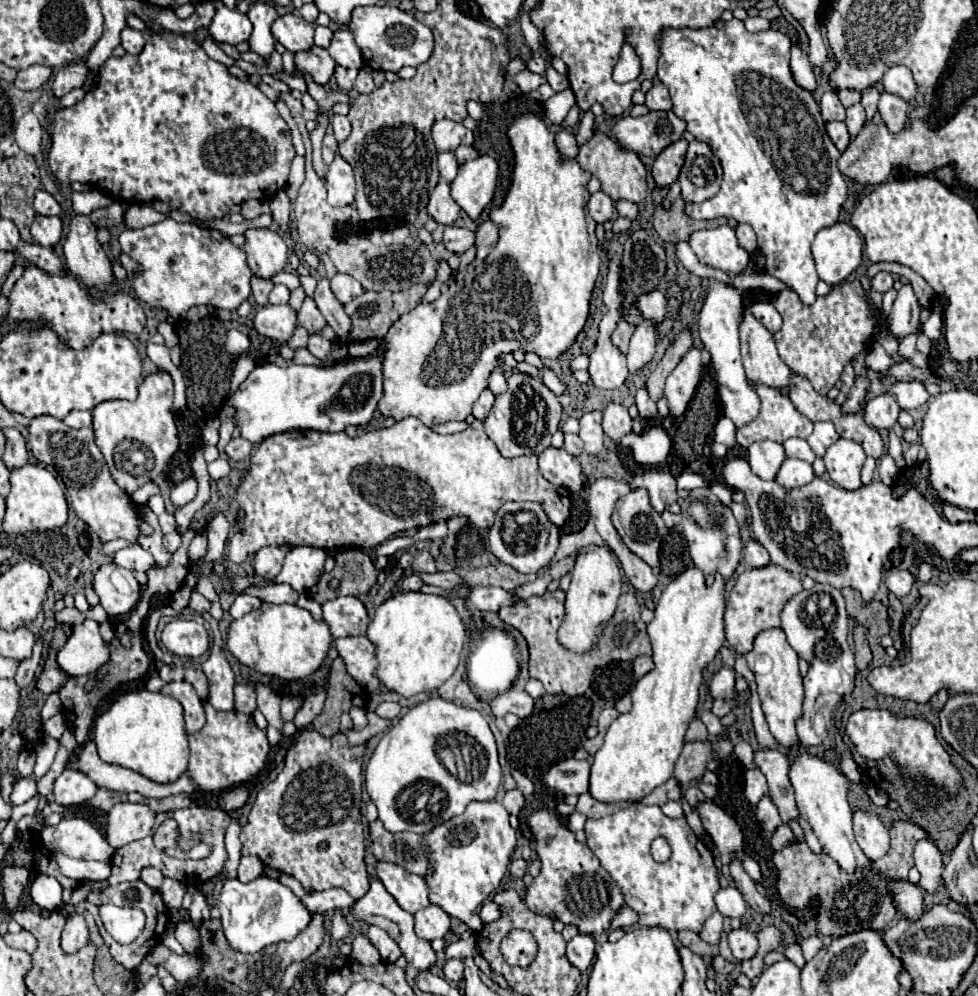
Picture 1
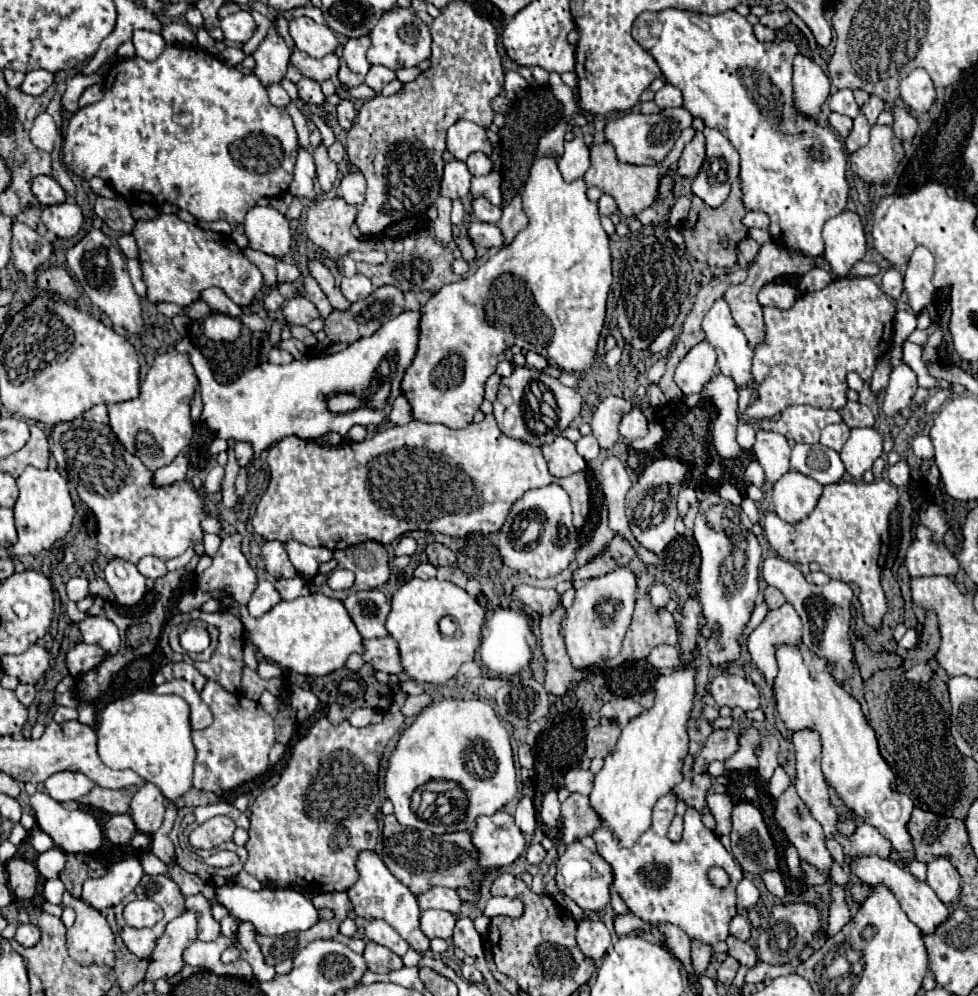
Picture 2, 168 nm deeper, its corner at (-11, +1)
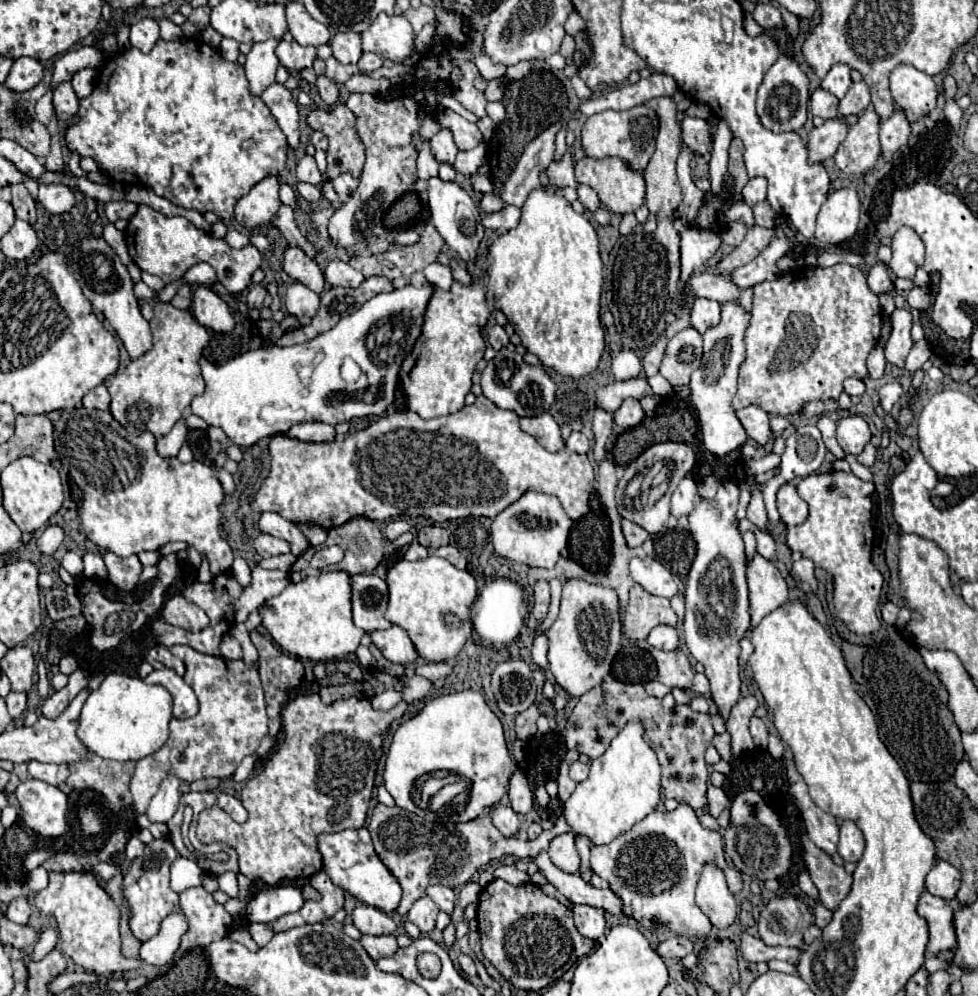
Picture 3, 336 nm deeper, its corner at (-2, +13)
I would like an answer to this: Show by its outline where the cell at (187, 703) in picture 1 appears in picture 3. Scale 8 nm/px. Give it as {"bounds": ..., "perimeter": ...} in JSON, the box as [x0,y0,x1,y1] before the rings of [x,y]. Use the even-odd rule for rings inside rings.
{"bounds":[145,669,199,719],"perimeter":[[[159,669],[149,673],[145,683],[157,683],[163,685],[171,695],[173,695],[173,717],[175,719],[187,719],[197,715],[199,711],[199,701],[195,691],[185,683],[181,675],[177,675],[173,669]]]}

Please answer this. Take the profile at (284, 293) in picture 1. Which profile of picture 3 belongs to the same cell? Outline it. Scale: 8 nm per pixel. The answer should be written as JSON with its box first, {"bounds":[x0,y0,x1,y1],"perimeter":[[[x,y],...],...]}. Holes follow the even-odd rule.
{"bounds":[247,285,267,309],"perimeter":[[[253,285],[249,289],[249,295],[247,295],[247,305],[255,307],[255,309],[261,309],[265,295],[267,295],[267,289],[263,285]]]}

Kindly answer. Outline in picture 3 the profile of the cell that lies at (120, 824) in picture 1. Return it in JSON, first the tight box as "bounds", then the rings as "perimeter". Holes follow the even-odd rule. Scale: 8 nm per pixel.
{"bounds":[131,647,267,813],"perimeter":[[[171,647],[185,667],[185,681],[193,687],[199,699],[199,713],[191,719],[173,719],[171,737],[155,755],[137,761],[131,777],[131,797],[137,813],[147,813],[149,801],[159,789],[161,779],[167,773],[187,777],[187,783],[197,779],[227,779],[235,773],[241,759],[255,753],[261,739],[267,735],[267,713],[265,699],[259,681],[259,673],[247,669],[243,661],[227,661],[223,657],[211,657],[191,647]]]}

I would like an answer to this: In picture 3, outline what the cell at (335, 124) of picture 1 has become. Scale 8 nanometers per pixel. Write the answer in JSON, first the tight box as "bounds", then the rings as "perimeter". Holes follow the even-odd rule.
{"bounds":[317,77,341,107],"perimeter":[[[319,77],[319,79],[317,79],[317,89],[319,89],[319,97],[321,97],[327,105],[335,107],[335,105],[339,103],[339,99],[341,99],[339,89],[337,89],[337,85],[335,85],[329,77]]]}

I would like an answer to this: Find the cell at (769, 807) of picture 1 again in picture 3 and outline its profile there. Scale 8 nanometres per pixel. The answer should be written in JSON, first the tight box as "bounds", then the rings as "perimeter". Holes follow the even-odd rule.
{"bounds":[767,735,783,761],"perimeter":[[[769,735],[769,747],[767,747],[767,751],[771,753],[771,757],[775,761],[779,761],[783,757],[783,745],[781,745],[781,739],[777,735]]]}

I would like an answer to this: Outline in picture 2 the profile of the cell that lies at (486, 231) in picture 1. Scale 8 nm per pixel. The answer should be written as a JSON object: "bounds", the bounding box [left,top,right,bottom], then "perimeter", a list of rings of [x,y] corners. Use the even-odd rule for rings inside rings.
{"bounds":[498,197,528,245],"perimeter":[[[512,197],[510,203],[502,207],[502,219],[498,221],[498,227],[504,231],[504,245],[512,243],[518,231],[522,231],[528,225],[528,217],[522,209],[522,197]]]}

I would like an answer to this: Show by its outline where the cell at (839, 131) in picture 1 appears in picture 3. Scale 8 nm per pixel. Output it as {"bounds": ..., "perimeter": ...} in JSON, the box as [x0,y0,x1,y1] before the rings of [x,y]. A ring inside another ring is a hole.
{"bounds":[809,89,839,119],"perimeter":[[[817,89],[809,101],[811,113],[821,119],[835,119],[839,115],[839,99],[823,89]]]}

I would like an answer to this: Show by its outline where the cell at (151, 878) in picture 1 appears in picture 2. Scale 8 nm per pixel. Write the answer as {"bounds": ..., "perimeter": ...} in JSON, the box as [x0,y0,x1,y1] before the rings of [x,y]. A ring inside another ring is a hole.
{"bounds":[140,851,166,875],"perimeter":[[[146,851],[146,853],[142,853],[142,857],[140,857],[140,863],[142,863],[142,869],[144,869],[144,873],[146,875],[164,875],[166,873],[166,863],[162,863],[154,853],[150,853],[150,851]]]}

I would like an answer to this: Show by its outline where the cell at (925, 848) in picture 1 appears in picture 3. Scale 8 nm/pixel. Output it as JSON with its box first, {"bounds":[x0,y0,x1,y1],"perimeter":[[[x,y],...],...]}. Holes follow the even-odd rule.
{"bounds":[925,859,961,901],"perimeter":[[[935,859],[935,867],[927,875],[925,887],[931,895],[937,895],[941,899],[951,901],[957,895],[959,883],[961,883],[959,869],[955,869],[951,863],[947,863],[943,859]]]}

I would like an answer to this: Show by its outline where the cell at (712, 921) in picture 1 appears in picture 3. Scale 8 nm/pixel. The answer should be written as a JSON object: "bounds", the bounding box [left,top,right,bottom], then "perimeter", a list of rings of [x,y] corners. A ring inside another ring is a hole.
{"bounds":[739,931,801,963],"perimeter":[[[741,931],[739,941],[741,941],[743,959],[751,961],[751,963],[771,961],[771,959],[795,963],[799,959],[799,953],[801,953],[799,949],[793,949],[793,947],[767,947],[759,937],[753,937],[747,931]]]}

